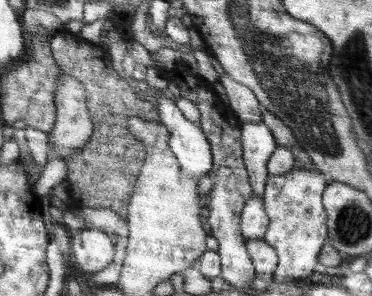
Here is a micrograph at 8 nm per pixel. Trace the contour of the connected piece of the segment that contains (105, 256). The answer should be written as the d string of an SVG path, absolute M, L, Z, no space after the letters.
M83 229L71 234L72 259L84 273L99 273L111 265L115 255L115 239L101 229Z

